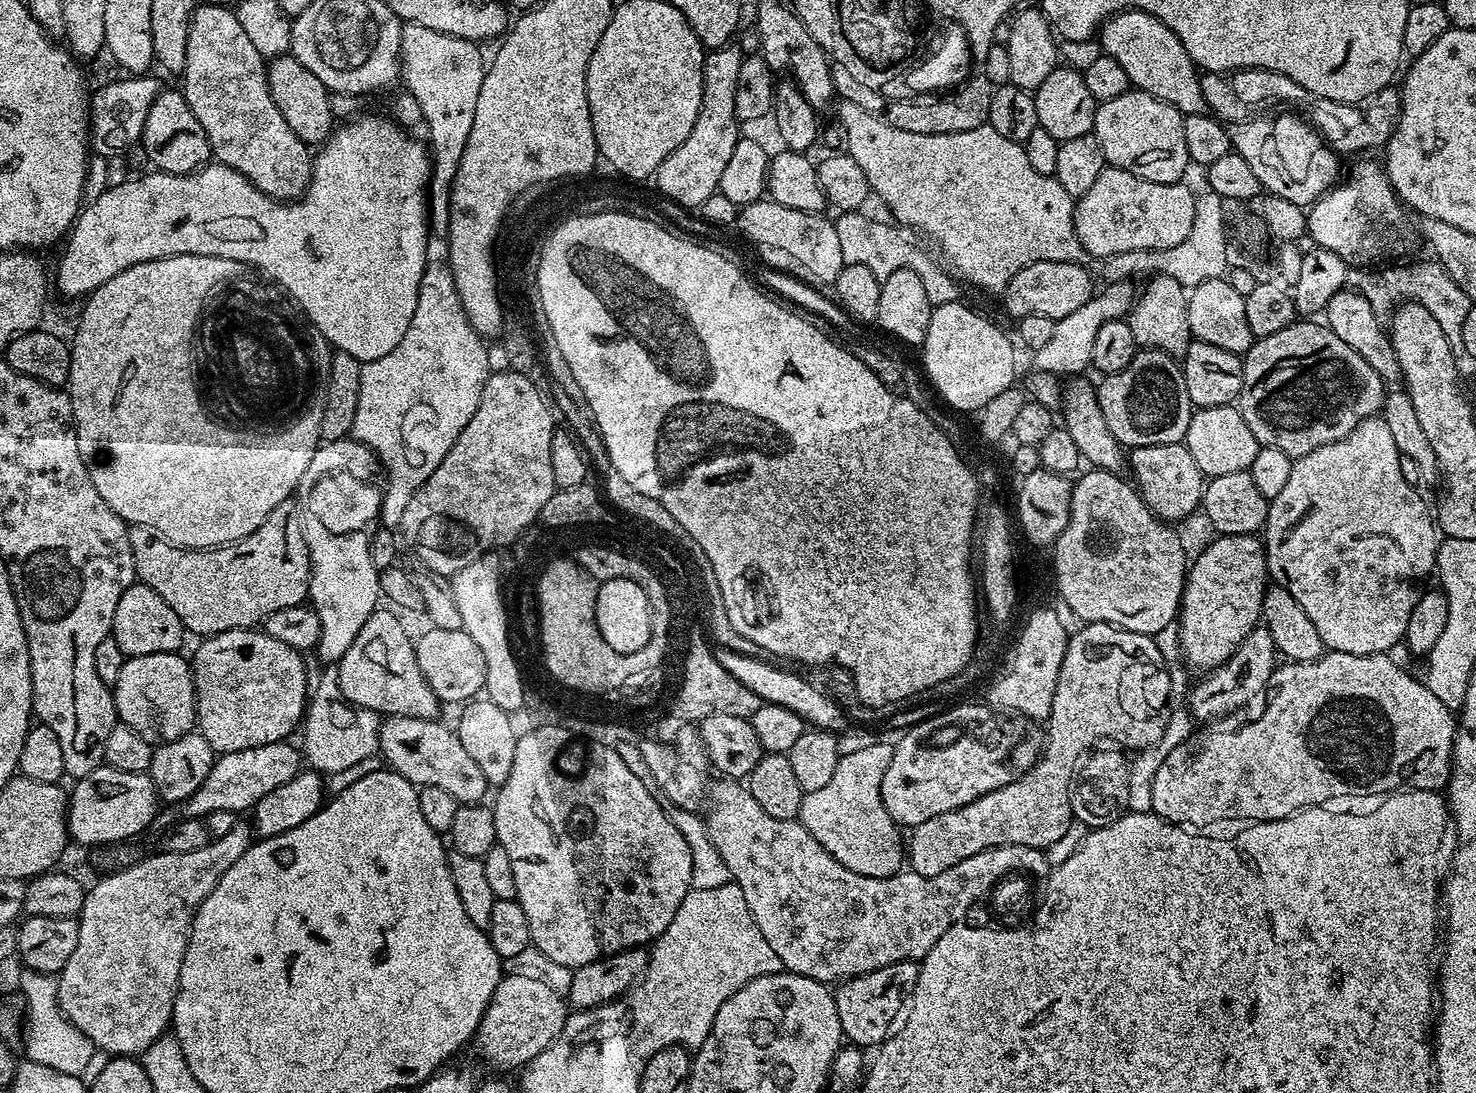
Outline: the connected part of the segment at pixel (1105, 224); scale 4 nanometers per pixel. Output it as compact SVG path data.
M1105 166L1102 174L1098 174L1094 181L1094 186L1090 186L1090 190L1086 190L1086 194L1082 194L1075 201L1074 234L1078 234L1078 242L1082 242L1085 253L1089 257L1097 258L1126 254L1130 250L1157 252L1170 246L1178 246L1178 242L1184 241L1186 234L1190 234L1190 226L1194 226L1194 202L1197 193L1191 192L1186 185L1184 182L1150 182L1121 168Z

